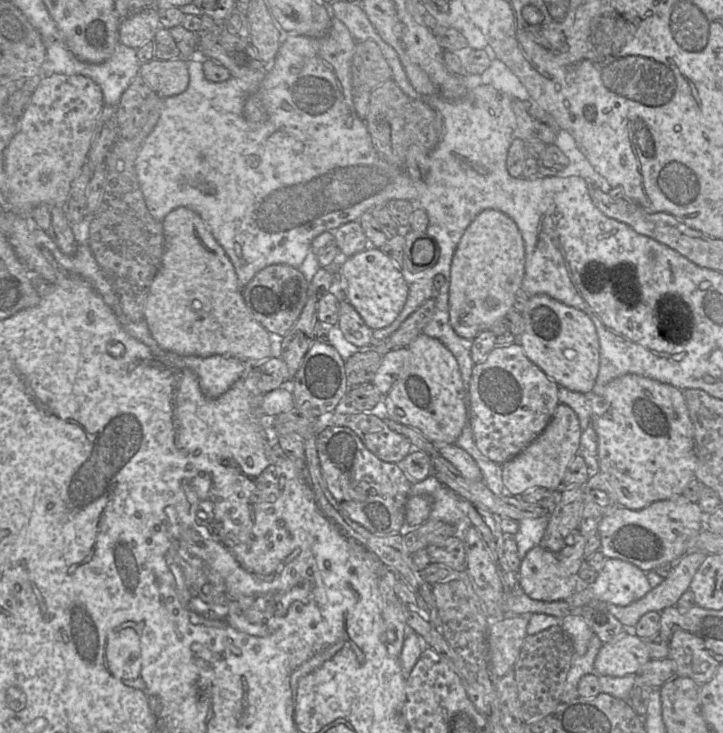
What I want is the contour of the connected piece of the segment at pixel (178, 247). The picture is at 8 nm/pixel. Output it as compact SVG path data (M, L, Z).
M178 207L169 212L161 223L164 253L144 307L144 322L157 344L163 350L183 356L223 355L243 362L264 362L271 358L271 335L249 311L232 262L201 217L189 208Z

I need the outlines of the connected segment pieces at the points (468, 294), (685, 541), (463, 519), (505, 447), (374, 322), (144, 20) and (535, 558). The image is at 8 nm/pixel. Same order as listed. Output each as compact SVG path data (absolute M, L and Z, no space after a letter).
M499 210L480 212L466 228L452 258L449 317L454 331L473 340L480 332L490 330L513 307L524 272L525 246L516 222Z
M683 495L656 501L641 510L618 506L599 524L599 551L605 558L623 560L649 572L666 563L675 564L694 547L704 528L705 515L697 503L690 502Z
M433 474L411 485L409 496L413 495L429 496L432 500L429 519L443 521L455 526L455 535L463 529L465 523L468 523L465 500L442 485Z
M518 341L507 346L495 346L482 362L474 364L470 380L469 422L482 455L500 465L518 455L549 424L559 404L558 387L527 358Z
M370 246L351 257L340 267L346 280L346 299L372 330L391 325L402 311L409 287L401 269L380 248Z
M151 6L121 20L118 39L121 44L137 50L146 42L153 41L154 36L160 27L158 9Z
M542 546L526 554L517 576L520 588L533 600L565 601L576 591L577 574L567 575L557 555Z

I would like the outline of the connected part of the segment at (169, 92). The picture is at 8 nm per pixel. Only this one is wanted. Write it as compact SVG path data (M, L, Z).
M183 58L162 61L153 59L140 64L139 76L154 93L165 99L183 93L189 84L188 63Z

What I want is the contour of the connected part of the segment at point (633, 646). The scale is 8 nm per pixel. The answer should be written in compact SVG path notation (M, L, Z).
M628 630L617 640L603 644L595 659L594 670L599 676L635 676L650 660L645 641L633 630Z

